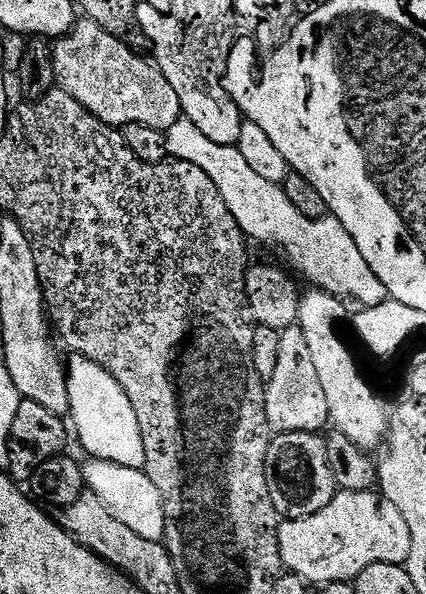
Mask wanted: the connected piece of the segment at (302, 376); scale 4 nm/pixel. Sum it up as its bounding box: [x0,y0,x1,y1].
[266,324,329,433]

